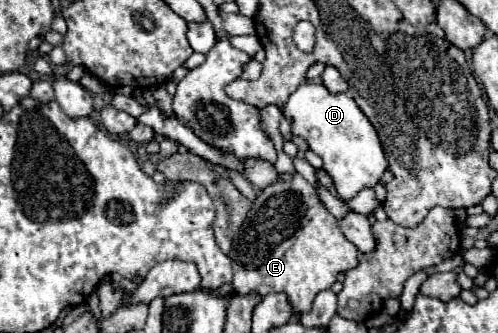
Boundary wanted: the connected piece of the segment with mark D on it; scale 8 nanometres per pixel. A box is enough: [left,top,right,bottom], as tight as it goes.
[284,83,388,201]

